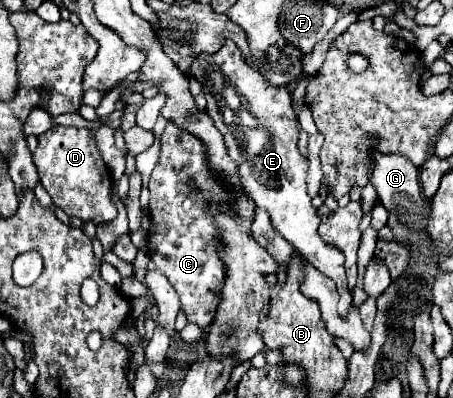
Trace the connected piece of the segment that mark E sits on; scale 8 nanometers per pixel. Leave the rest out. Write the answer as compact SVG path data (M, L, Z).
M223 44L223 48L213 56L209 56L209 54L197 56L191 64L191 74L203 84L203 92L205 92L205 98L207 98L207 114L211 114L215 126L225 136L229 156L239 166L243 188L253 198L255 206L269 212L275 230L281 232L283 238L303 258L307 258L307 262L311 262L321 274L325 274L327 278L331 278L337 284L337 290L339 290L339 296L341 296L339 298L339 316L347 318L349 310L353 306L353 300L351 300L351 294L349 294L349 288L347 288L347 276L345 276L345 268L343 268L345 258L343 258L343 252L339 248L323 242L317 234L321 216L313 208L311 196L307 194L307 158L297 148L299 124L297 124L297 118L295 118L293 108L291 108L289 90L285 86L267 86L267 80L257 70L253 70L251 66L245 64L245 60L243 60L243 56L241 56L241 52L235 44Z

